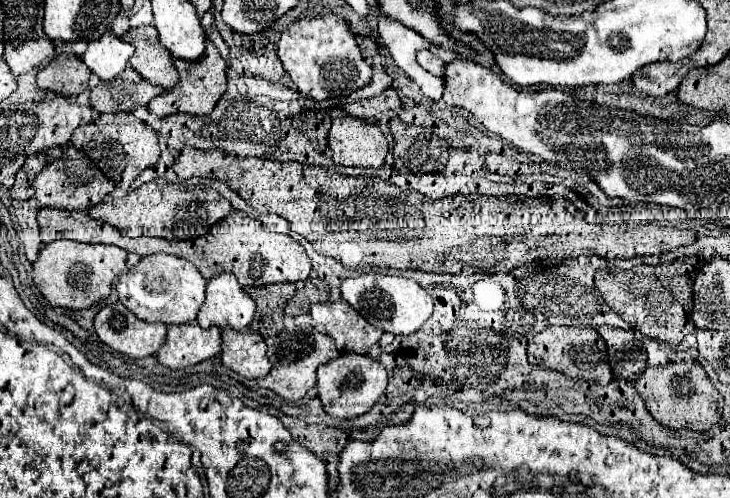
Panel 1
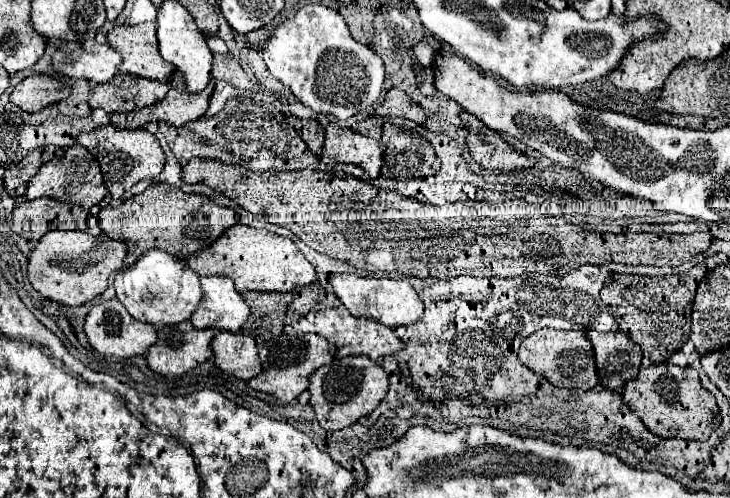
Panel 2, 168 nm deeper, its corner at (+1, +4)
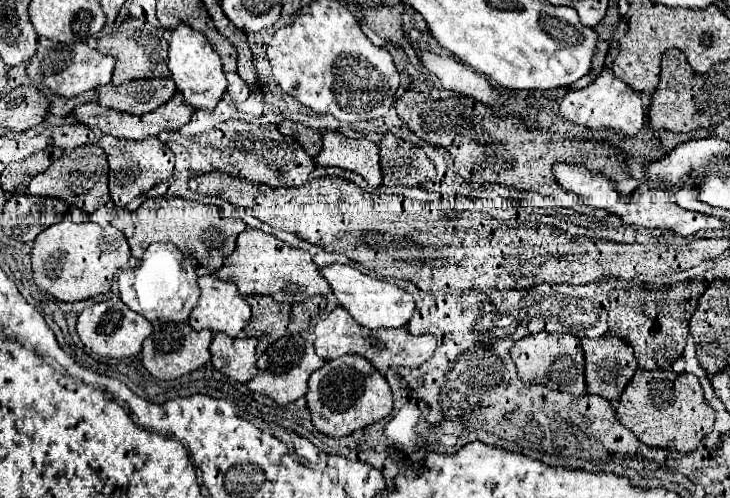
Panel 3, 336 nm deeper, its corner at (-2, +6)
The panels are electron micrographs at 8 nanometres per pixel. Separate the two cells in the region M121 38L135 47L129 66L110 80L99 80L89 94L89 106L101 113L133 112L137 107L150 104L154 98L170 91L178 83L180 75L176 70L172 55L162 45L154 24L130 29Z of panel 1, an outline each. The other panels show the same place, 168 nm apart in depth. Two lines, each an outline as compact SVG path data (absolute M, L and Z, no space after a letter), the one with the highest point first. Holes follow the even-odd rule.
M154 24L130 29L121 38L135 47L129 66L154 85L170 91L178 83L180 75L172 55L162 45Z
M132 66L110 80L99 80L89 94L89 106L101 113L133 112L165 90L143 79Z

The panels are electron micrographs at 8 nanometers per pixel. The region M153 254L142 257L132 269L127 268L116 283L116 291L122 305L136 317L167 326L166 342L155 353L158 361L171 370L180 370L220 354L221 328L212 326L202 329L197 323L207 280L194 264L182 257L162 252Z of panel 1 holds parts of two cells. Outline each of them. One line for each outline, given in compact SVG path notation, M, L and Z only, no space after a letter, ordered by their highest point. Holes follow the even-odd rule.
M162 252L153 254L142 257L118 279L116 291L120 302L143 321L164 323L165 326L197 322L207 280L194 264L182 257Z
M197 322L167 326L166 342L155 353L171 370L185 369L220 354L221 328L202 329Z

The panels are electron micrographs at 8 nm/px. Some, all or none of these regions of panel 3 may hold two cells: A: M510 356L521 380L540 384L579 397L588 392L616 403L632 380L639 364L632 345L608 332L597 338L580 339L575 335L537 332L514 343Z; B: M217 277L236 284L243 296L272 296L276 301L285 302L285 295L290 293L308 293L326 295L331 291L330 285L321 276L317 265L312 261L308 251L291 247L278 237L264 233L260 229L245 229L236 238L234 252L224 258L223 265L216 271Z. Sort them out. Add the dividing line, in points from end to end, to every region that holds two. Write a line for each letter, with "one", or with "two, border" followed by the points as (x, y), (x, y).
A: two, border (581, 340), (584, 366), (587, 391)
B: one

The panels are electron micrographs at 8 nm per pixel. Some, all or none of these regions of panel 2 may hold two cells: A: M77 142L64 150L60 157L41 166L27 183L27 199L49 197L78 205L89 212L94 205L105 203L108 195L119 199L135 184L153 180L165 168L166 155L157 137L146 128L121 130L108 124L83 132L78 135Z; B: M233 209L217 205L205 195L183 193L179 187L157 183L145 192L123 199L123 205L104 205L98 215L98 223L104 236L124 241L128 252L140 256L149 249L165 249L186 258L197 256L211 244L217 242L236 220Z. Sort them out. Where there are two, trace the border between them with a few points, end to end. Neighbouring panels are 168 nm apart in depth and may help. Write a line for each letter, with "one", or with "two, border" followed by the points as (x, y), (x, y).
A: two, border (78, 144), (82, 144), (98, 163), (104, 185), (109, 194)
B: one

